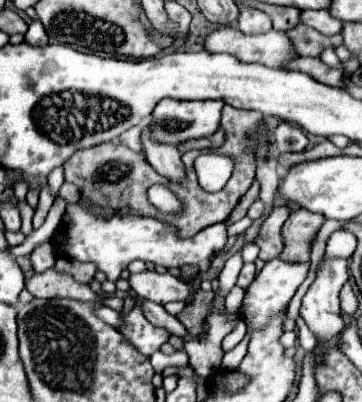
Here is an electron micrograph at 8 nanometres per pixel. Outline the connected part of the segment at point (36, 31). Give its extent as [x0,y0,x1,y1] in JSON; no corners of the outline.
[25,20,49,46]

